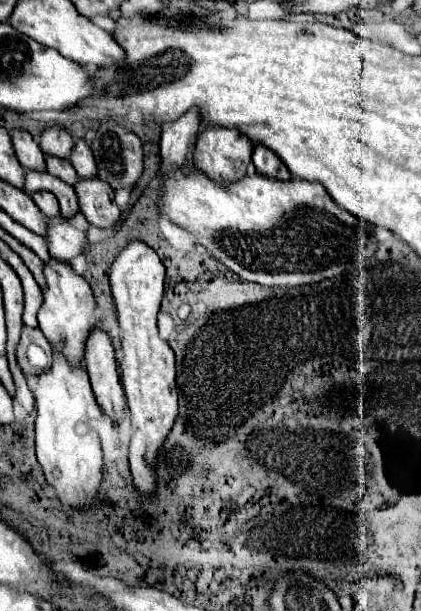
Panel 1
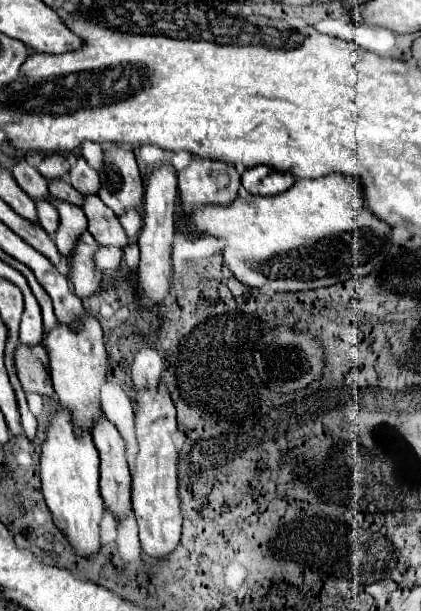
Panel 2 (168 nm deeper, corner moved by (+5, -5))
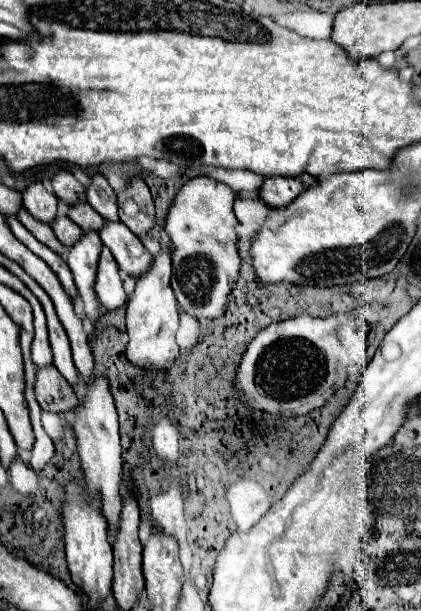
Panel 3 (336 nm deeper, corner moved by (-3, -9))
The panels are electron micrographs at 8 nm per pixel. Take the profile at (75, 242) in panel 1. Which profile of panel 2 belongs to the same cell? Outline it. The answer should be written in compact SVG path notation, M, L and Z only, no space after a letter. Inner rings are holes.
M84 232L80 236L80 240L74 244L72 254L66 256L66 264L68 264L68 280L74 286L76 296L86 298L92 296L100 282L94 274L94 252L98 248L98 242L92 238L90 232Z

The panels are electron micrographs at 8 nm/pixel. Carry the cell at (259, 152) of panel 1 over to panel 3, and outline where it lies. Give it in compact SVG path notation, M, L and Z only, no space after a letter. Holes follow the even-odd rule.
M308 174L298 176L298 178L270 176L270 178L266 178L266 182L264 182L262 190L260 190L260 198L272 208L284 208L296 196L300 196L304 190L314 186L316 182L318 182L318 178L308 176Z

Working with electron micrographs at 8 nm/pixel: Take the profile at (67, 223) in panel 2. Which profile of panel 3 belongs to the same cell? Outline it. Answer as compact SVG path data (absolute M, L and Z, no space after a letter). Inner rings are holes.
M86 232L82 236L82 240L68 250L68 256L66 256L66 262L74 274L78 294L84 302L86 316L92 320L92 324L96 324L100 320L100 316L104 314L104 308L94 292L100 250L102 250L100 236L96 232Z

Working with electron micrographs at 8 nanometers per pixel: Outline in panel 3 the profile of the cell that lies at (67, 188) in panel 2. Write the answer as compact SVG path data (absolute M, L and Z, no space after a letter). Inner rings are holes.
M74 204L72 208L66 208L66 206L62 206L62 210L64 210L64 214L70 218L70 220L74 220L84 232L100 232L102 228L104 228L104 224L106 224L106 220L90 206L90 204Z

